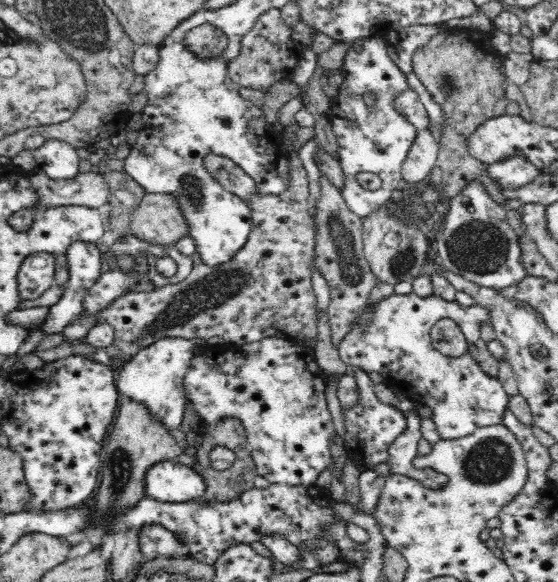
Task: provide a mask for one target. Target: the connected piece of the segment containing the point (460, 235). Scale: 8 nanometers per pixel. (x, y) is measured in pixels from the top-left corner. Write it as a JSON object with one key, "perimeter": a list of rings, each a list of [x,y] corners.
{"perimeter":[[[479,181],[469,182],[449,202],[448,214],[441,221],[442,227],[438,233],[437,243],[433,244],[433,253],[440,256],[444,268],[454,274],[459,273],[460,278],[491,289],[503,289],[518,284],[527,277],[526,269],[521,263],[521,246],[518,235],[506,221],[506,211],[502,205],[490,197]]]}

